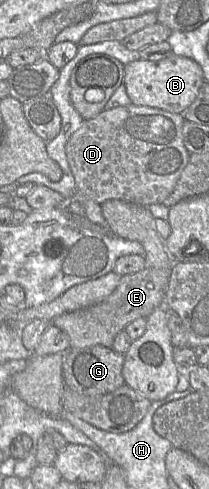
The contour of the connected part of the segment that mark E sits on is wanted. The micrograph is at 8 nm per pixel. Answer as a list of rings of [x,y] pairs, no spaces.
[[[151,267],[124,275],[115,290],[103,301],[57,316],[51,321],[51,324],[67,333],[70,339],[70,349],[94,345],[111,347],[115,336],[129,323],[138,318],[147,318],[155,309],[164,306],[169,277],[170,269]]]

